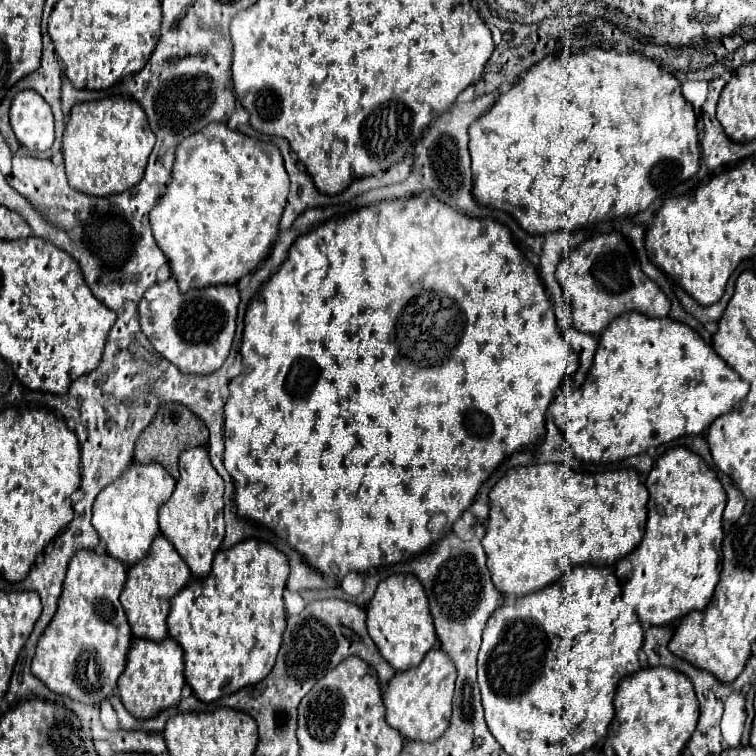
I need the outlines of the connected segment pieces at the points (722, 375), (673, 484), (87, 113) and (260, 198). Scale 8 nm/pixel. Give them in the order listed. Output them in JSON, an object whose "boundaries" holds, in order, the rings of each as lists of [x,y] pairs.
{"boundaries":[[[[624,312],[608,324],[600,336],[592,372],[588,372],[588,380],[580,390],[573,390],[570,377],[564,379],[560,388],[565,396],[552,402],[550,412],[564,430],[574,456],[584,462],[614,462],[680,436],[700,434],[714,418],[734,410],[748,394],[748,382],[728,368],[692,328],[672,318],[650,318],[640,312]]],[[[676,446],[666,450],[654,464],[646,478],[650,492],[646,532],[636,550],[616,562],[614,572],[620,582],[624,598],[634,606],[644,626],[662,626],[692,610],[704,610],[710,602],[720,576],[720,544],[722,544],[722,512],[726,506],[726,492],[722,482],[706,466],[706,462],[688,448]]],[[[116,96],[72,106],[62,144],[68,184],[88,196],[110,196],[132,188],[146,170],[154,140],[148,116],[136,100]]],[[[208,124],[208,128],[188,136],[176,148],[168,188],[150,212],[156,244],[168,258],[178,288],[186,292],[190,288],[236,284],[242,276],[254,272],[276,242],[288,186],[290,182],[278,146],[260,142],[258,138],[250,138],[238,130],[230,130],[226,124]]]]}

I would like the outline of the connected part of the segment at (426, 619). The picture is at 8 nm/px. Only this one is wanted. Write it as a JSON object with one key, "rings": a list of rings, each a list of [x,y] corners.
{"rings":[[[394,574],[382,580],[376,588],[374,598],[366,608],[366,614],[368,614],[366,628],[372,642],[380,650],[382,658],[388,664],[392,664],[392,668],[396,668],[398,672],[418,666],[424,654],[436,644],[436,632],[434,632],[424,588],[420,580],[412,574],[406,574],[406,576]]]}

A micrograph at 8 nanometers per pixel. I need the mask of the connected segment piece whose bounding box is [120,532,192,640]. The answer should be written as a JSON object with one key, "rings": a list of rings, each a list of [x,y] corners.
{"rings":[[[162,532],[152,540],[146,556],[138,560],[128,570],[128,580],[124,584],[124,590],[120,594],[120,602],[124,606],[128,624],[132,628],[132,634],[136,638],[148,638],[148,640],[164,640],[168,636],[166,628],[166,616],[170,608],[170,598],[184,588],[184,584],[192,578],[190,568],[180,558],[180,554],[174,550],[174,546],[166,540]]]}

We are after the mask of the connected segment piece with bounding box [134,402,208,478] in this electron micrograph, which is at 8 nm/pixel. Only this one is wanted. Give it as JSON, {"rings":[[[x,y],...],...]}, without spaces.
{"rings":[[[168,402],[168,404],[162,404],[158,408],[150,426],[138,436],[136,448],[134,448],[134,460],[140,464],[158,462],[174,478],[178,478],[178,456],[180,456],[180,452],[184,448],[190,448],[190,446],[206,446],[206,442],[208,442],[208,428],[204,426],[204,422],[194,412],[190,412],[186,406],[176,404],[176,402]]]}

